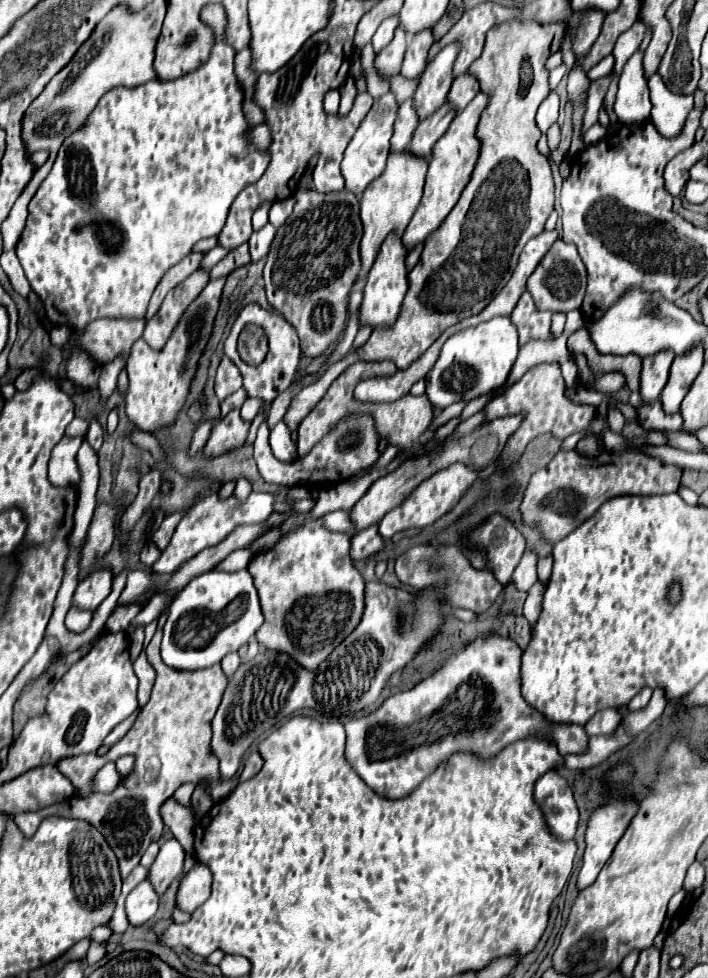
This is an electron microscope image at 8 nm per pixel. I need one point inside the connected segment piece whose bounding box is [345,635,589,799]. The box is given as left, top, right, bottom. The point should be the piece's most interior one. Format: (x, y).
(473, 704)

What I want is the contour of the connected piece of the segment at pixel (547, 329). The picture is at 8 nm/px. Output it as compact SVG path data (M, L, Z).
M525 291L511 313L511 321L519 331L519 345L525 345L533 339L553 341L555 335L551 331L551 315L551 311L537 311L529 291Z

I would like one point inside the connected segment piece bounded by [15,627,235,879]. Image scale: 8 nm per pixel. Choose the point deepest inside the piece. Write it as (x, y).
(171, 740)

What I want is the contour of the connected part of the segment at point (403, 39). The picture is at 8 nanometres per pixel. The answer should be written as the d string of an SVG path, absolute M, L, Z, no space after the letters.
M399 25L399 27L395 29L395 37L393 37L393 41L391 41L383 51L377 53L377 61L375 61L375 65L377 65L377 69L379 69L379 73L381 73L383 77L389 79L391 75L399 73L401 63L403 63L405 47L407 47L407 31Z

